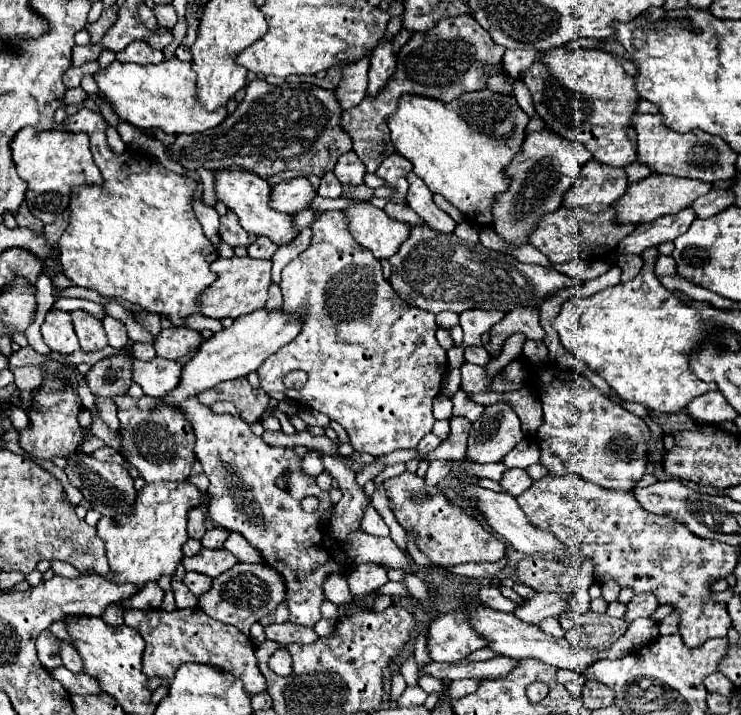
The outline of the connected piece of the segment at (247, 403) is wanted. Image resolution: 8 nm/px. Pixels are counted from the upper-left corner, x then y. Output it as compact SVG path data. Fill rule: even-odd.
M234 379L200 393L198 401L208 407L212 407L216 401L230 401L236 405L246 423L258 423L268 405L268 393L262 389L252 389L248 379Z

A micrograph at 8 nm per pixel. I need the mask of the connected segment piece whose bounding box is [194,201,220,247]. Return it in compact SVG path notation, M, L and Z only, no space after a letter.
M202 201L194 203L194 213L204 229L204 235L218 247L220 245L220 237L218 237L218 219L220 215L214 211L214 207L206 207Z

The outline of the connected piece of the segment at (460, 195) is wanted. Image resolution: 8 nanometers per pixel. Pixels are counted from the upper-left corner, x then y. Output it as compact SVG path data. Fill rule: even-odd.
M488 89L464 93L460 95L460 99L452 99L450 103L440 103L436 99L428 99L420 95L402 95L398 99L396 113L386 119L396 153L412 161L414 173L428 185L428 189L432 193L446 197L470 221L474 221L474 225L482 225L482 227L492 223L490 207L492 207L494 195L508 189L504 167L520 151L528 121L530 121L528 115L518 107L514 97L496 95Z

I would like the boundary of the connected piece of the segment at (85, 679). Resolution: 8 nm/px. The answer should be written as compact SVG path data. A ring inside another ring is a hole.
M58 667L58 669L52 669L50 675L54 679L58 679L70 695L74 695L74 693L78 693L78 695L102 693L100 683L96 683L96 677L92 677L88 673L72 673L66 667Z

